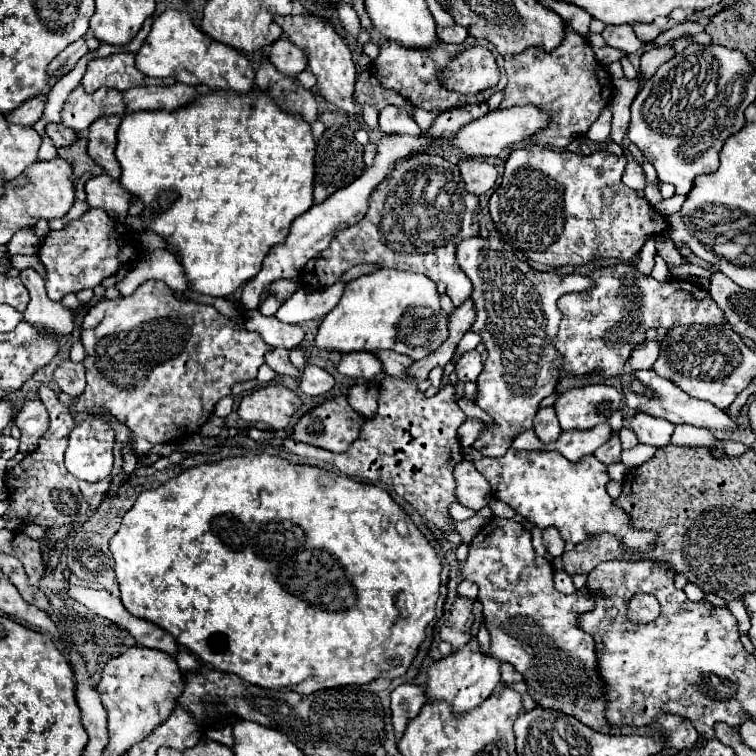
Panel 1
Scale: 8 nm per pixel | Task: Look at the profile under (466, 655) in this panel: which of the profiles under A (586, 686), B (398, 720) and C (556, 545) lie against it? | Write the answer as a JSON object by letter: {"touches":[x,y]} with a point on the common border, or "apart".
{"A":{"touches":[494,658]},"B":{"touches":[425,693]},"C":"apart"}

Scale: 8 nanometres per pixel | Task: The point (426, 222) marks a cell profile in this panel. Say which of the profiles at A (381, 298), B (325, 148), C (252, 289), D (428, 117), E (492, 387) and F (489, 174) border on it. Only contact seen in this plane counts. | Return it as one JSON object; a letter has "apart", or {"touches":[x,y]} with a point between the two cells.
{"A":{"touches":[410,270]},"B":"apart","C":{"touches":[371,193]},"D":"apart","E":{"touches":[459,264]},"F":{"touches":[463,181]}}

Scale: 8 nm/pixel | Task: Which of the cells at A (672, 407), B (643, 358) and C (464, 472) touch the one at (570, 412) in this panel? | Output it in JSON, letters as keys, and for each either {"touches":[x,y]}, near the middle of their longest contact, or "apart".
{"A":{"touches":[622,396]},"B":"apart","C":"apart"}

